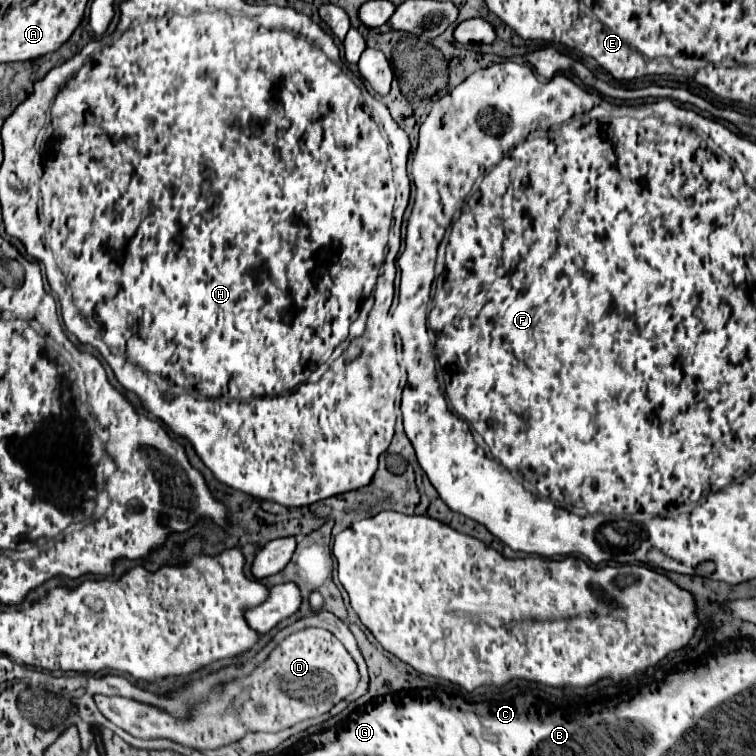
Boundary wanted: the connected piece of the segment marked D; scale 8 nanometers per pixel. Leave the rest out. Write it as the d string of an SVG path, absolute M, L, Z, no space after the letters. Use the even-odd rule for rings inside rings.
M305 628L287 636L249 678L221 686L207 702L195 706L193 716L183 722L121 696L97 694L95 704L103 716L135 738L167 738L187 748L215 750L241 740L247 732L279 732L307 718L327 714L337 702L353 694L357 684L359 668L345 646L329 630Z

